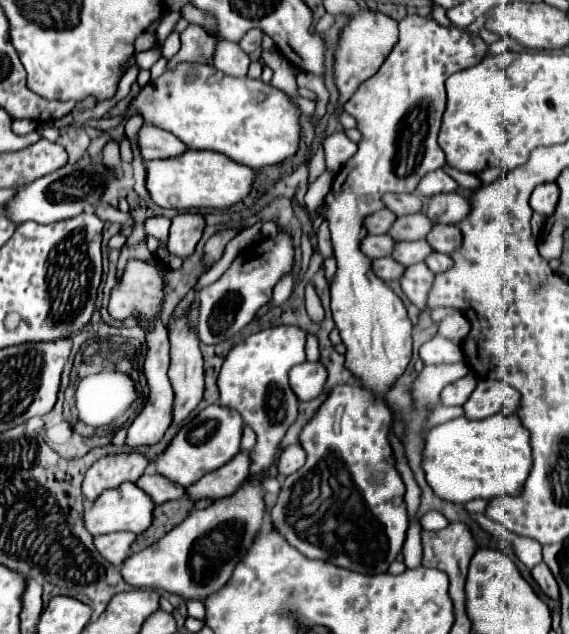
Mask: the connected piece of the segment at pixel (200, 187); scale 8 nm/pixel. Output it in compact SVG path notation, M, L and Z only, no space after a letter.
M186 149L180 157L146 161L146 189L150 199L166 209L224 209L242 201L254 181L254 169L234 163L218 151L194 151Z

